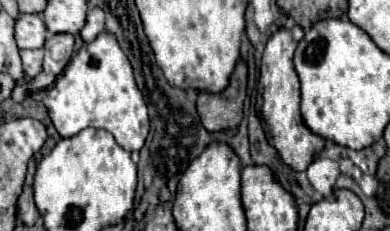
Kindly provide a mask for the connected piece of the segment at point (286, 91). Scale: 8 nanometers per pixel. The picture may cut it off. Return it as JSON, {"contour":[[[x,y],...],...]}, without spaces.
{"contour":[[[299,25],[291,29],[277,29],[263,51],[261,59],[261,77],[259,83],[263,85],[263,117],[267,125],[271,127],[271,145],[279,151],[281,159],[295,171],[307,169],[307,165],[321,153],[325,147],[325,139],[321,135],[315,135],[301,117],[301,87],[299,87],[299,77],[297,71],[293,69],[293,53],[303,37],[303,29]]]}

